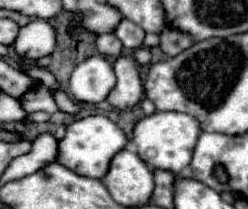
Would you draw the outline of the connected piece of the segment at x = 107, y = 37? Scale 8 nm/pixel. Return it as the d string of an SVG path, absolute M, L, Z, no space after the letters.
M99 34L95 44L103 56L119 56L123 52L123 44L115 34Z

